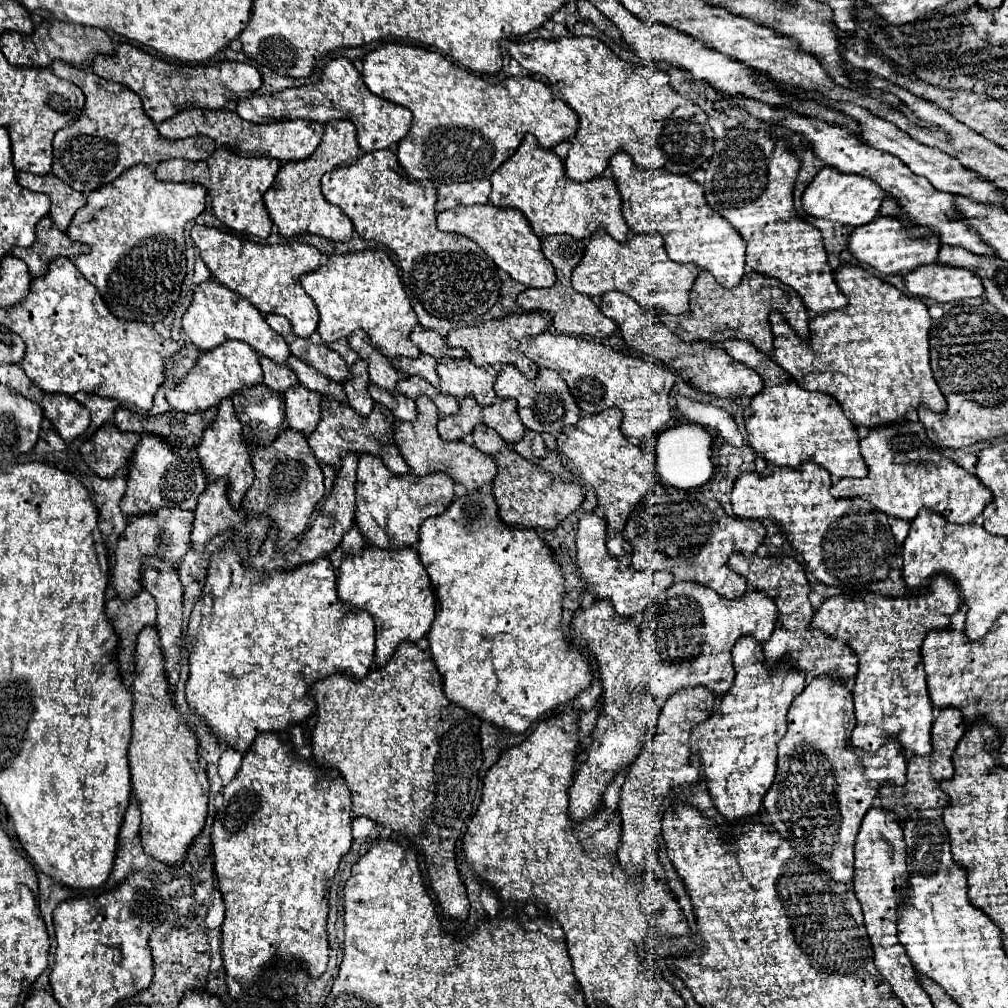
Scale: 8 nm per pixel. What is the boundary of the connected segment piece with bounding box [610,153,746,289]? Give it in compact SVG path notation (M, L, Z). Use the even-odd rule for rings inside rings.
M628 153L610 159L610 171L622 197L622 213L632 233L658 231L664 239L668 257L676 263L694 263L714 275L724 289L740 285L746 267L746 243L704 199L704 189L690 177L672 175L668 171L642 171L632 163Z

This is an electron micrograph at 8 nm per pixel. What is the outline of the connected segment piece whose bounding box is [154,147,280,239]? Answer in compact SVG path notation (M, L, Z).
M220 147L216 149L208 161L186 161L186 159L170 159L156 167L154 175L160 181L174 181L174 183L198 183L206 187L210 195L210 207L212 213L232 231L246 235L246 237L258 237L266 239L272 231L272 219L264 207L262 195L274 185L276 175L280 171L280 163L276 159L246 159L234 155L230 149Z

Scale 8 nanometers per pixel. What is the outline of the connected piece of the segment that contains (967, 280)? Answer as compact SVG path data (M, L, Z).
M938 263L910 271L904 277L904 283L910 295L928 297L938 303L980 297L984 293L982 281L978 279L976 273L962 267L950 267Z

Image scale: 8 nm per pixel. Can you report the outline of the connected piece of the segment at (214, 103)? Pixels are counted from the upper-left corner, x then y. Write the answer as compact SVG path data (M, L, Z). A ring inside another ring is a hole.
M122 43L112 57L98 55L92 61L92 69L98 77L106 81L122 83L124 87L132 89L142 99L146 115L156 125L160 125L162 121L174 117L176 113L188 107L208 109L208 111L226 109L230 101L238 101L240 97L254 93L262 87L262 77L258 69L248 63L222 61L222 63L212 63L212 65L184 67L184 65L168 63L154 55L148 55L130 43Z

